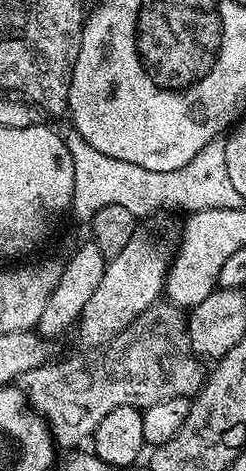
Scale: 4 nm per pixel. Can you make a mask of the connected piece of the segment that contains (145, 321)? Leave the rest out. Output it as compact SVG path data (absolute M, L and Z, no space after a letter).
M172 303L152 305L147 307L147 311L143 311L143 315L135 318L127 328L119 331L119 335L115 335L113 341L104 346L103 352L100 354L102 357L93 366L84 365L77 357L69 357L66 361L53 359L27 371L23 378L25 396L28 397L29 404L44 417L46 425L49 426L49 432L52 433L53 440L58 446L80 446L77 444L80 441L88 442L92 438L95 427L99 427L99 423L103 423L103 415L115 411L115 407L133 405L143 411L163 399L192 398L194 393L198 393L205 384L207 369L201 366L204 364L190 349L188 341L189 335L182 310Z

